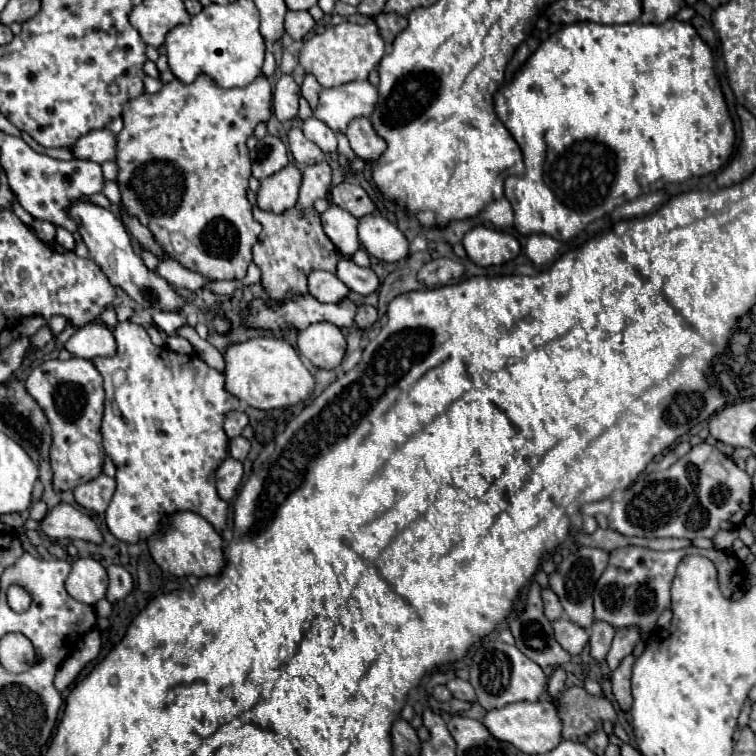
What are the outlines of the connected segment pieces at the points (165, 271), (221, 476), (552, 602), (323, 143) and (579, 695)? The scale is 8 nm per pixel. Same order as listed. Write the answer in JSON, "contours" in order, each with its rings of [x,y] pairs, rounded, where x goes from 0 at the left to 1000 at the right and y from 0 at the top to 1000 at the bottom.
{"contours":[[[[216,344],[210,349],[210,365],[218,368],[226,378],[239,378],[239,381],[247,381],[247,384],[263,384],[263,381],[271,381],[279,373],[279,368],[245,354],[234,344]]],[[[300,603],[284,624],[284,643],[287,643],[290,659],[298,664],[306,664],[313,653],[319,635],[321,635],[321,614],[311,611],[311,606]]],[[[718,780],[718,799],[721,799],[721,812],[724,817],[729,817],[729,823],[745,815],[745,802],[739,802],[739,791],[734,791],[731,780]]],[[[411,153],[409,159],[401,161],[401,177],[417,188],[430,204],[435,201],[446,201],[446,183],[443,183],[443,175],[430,164],[430,161],[422,161],[422,156]]],[[[755,907],[737,923],[739,950],[745,952],[745,976],[763,979],[787,968],[795,955],[816,955],[816,942],[800,921],[784,921],[771,907]]]]}

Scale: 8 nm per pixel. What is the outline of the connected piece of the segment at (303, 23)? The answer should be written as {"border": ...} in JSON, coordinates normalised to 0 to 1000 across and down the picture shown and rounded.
{"border":[[[382,13],[377,21],[377,42],[388,53],[401,53],[417,37],[417,26],[409,16],[388,16]]]}

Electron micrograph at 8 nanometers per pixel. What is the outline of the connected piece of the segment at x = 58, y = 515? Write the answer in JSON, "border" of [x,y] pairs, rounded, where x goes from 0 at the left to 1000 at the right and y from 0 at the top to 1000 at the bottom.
{"border":[[[75,667],[73,672],[67,672],[62,677],[62,683],[54,688],[52,701],[60,704],[65,712],[75,714],[75,712],[104,712],[104,714],[115,714],[115,717],[126,717],[134,720],[136,717],[136,706],[131,701],[131,696],[107,675],[97,672],[94,667]]]}

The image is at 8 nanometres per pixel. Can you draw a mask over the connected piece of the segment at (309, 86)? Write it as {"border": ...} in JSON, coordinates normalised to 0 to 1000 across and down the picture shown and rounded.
{"border":[[[403,98],[401,111],[398,111],[398,124],[409,135],[411,143],[417,143],[417,135],[422,135],[422,119],[425,119],[425,111],[411,98]]]}

